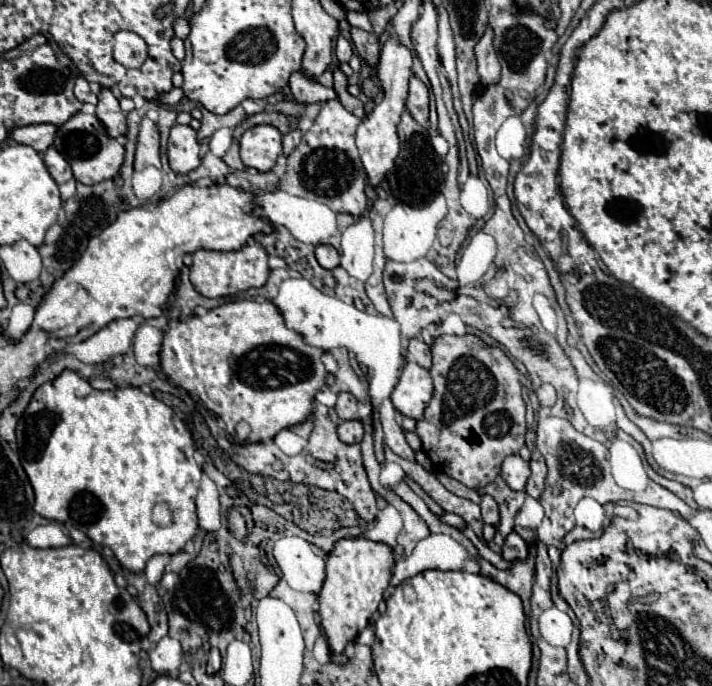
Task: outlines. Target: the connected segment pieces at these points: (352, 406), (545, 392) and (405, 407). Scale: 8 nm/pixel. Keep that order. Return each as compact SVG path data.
M340 392L338 402L336 402L336 414L340 420L356 420L358 418L358 402L352 394Z
M542 384L538 390L536 390L536 396L538 396L538 402L540 406L554 406L556 402L556 390L550 386L550 384Z
M408 362L402 370L400 382L392 392L396 410L412 420L424 418L424 408L432 398L432 376L416 362Z

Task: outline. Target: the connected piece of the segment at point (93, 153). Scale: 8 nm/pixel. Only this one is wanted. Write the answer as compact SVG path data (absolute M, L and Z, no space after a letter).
M76 112L56 130L54 148L66 158L66 162L72 166L74 178L82 184L98 184L102 180L114 178L124 162L124 146L104 132L104 126L96 116L88 116L82 112Z

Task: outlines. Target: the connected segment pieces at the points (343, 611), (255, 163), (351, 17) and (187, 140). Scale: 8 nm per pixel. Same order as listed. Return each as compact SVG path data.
M364 536L360 538L342 538L336 542L334 550L326 560L326 580L318 594L322 626L328 636L332 652L340 654L348 640L364 630L378 610L378 604L384 596L384 590L390 586L394 568L394 550L384 542L372 542Z
M254 126L240 138L240 158L246 168L270 172L282 154L282 134L274 126Z
M344 10L344 12L346 12L346 22L350 26L362 28L362 30L372 30L372 24L370 24L366 12L352 12L352 10Z
M174 124L168 140L168 160L176 174L188 174L200 166L200 144L190 126Z

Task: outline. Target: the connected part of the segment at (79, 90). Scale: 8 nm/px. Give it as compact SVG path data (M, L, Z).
M78 78L76 80L76 86L74 86L74 94L80 102L90 102L90 104L96 104L96 94L94 94L94 88L90 86L90 82L86 78Z

